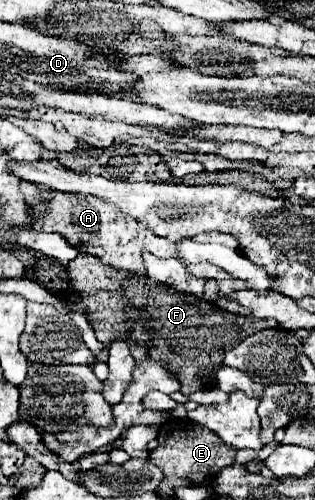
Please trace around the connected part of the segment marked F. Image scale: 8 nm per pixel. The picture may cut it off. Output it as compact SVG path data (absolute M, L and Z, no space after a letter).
M79 253L67 265L67 274L71 288L81 296L83 308L87 312L87 320L91 322L95 330L95 338L109 346L117 334L127 334L133 326L131 314L147 312L151 330L157 334L153 342L153 360L161 360L181 382L183 394L193 394L205 386L209 386L209 380L199 380L197 374L201 368L219 368L223 366L223 354L231 348L235 348L239 342L243 342L247 336L265 330L275 328L277 322L273 320L257 320L257 318L245 318L229 314L205 300L197 300L191 294L179 294L167 286L155 284L151 278L139 278L121 274L117 270L111 270L109 266L101 264L95 256Z

